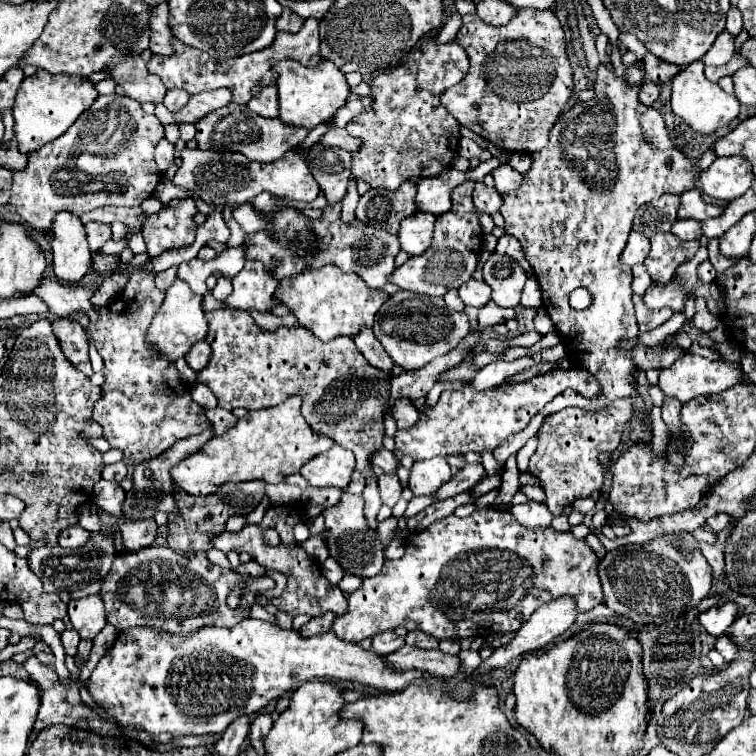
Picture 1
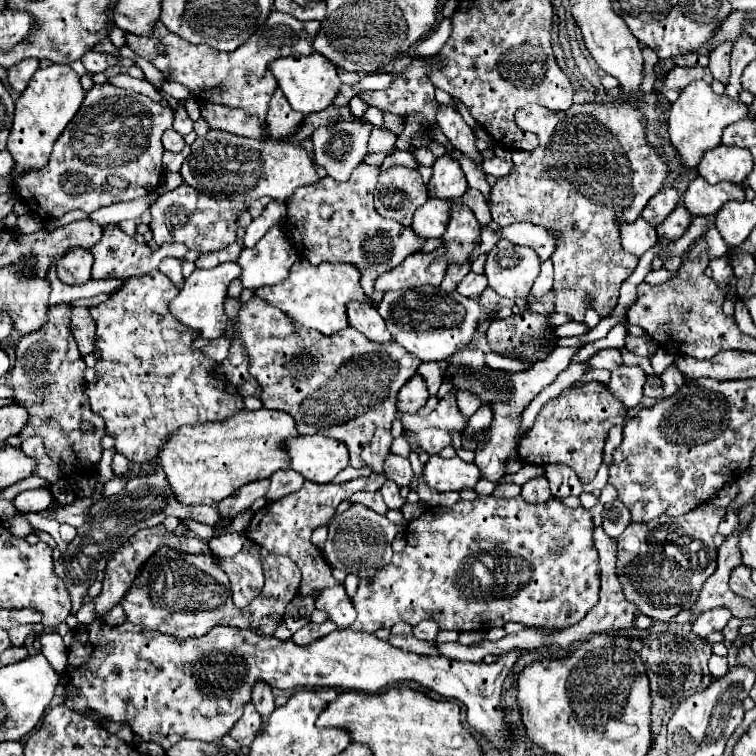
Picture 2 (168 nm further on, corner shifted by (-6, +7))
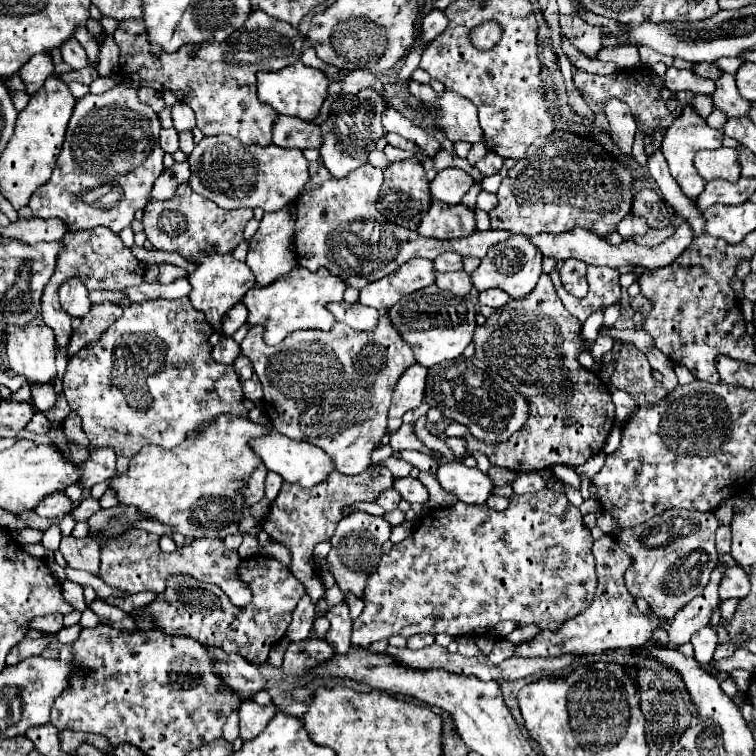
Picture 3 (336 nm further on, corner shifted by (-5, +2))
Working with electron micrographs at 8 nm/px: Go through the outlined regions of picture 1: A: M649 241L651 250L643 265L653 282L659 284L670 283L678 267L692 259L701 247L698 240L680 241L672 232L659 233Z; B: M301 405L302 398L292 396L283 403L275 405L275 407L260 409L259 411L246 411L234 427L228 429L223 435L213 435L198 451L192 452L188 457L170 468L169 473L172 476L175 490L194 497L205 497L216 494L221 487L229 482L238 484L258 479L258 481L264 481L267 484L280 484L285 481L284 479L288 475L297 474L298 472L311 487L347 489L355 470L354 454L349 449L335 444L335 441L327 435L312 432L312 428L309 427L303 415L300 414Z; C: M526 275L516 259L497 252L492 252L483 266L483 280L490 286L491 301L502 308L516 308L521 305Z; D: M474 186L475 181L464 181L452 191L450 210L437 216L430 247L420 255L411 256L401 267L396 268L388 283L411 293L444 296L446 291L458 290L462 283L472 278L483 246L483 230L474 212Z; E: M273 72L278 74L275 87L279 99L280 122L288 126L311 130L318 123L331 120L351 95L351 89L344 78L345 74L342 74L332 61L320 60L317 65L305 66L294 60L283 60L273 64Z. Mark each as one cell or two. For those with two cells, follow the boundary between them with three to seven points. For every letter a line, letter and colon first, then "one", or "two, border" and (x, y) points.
A: one
B: two, border (334, 443), (326, 450), (310, 458), (299, 469), (299, 472)
C: one
D: one
E: one

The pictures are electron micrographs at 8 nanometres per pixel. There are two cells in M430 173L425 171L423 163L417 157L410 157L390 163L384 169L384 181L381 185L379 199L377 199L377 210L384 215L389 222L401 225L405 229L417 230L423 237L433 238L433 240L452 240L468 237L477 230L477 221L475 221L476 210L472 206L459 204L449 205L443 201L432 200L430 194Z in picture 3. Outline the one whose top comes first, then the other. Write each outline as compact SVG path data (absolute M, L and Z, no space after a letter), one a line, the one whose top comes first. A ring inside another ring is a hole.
M410 157L390 163L384 169L384 181L381 185L377 210L384 215L389 222L401 225L405 229L416 230L423 217L429 211L432 197L430 194L430 173L425 171L423 163L417 157Z
M432 200L429 211L427 211L416 230L421 236L433 238L433 240L452 240L468 237L477 230L475 212L475 208L464 205L463 202L449 205L448 203L443 203L443 201Z

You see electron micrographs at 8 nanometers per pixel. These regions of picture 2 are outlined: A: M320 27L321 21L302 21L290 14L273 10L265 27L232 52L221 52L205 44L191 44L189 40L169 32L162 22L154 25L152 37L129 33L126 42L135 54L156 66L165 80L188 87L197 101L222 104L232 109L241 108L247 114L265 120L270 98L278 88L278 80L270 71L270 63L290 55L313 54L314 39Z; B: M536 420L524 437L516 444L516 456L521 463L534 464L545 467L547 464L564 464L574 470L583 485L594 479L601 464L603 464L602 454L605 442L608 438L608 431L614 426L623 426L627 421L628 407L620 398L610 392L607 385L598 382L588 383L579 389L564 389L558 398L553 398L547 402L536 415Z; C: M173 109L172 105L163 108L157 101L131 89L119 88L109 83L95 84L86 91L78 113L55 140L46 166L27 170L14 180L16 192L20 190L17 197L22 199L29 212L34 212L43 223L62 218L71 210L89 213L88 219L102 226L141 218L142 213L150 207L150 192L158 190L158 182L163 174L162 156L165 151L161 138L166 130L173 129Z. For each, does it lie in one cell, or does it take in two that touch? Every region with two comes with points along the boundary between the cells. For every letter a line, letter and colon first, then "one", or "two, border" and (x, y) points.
A: one
B: one
C: two, border (149, 197), (145, 196), (114, 202), (89, 213)

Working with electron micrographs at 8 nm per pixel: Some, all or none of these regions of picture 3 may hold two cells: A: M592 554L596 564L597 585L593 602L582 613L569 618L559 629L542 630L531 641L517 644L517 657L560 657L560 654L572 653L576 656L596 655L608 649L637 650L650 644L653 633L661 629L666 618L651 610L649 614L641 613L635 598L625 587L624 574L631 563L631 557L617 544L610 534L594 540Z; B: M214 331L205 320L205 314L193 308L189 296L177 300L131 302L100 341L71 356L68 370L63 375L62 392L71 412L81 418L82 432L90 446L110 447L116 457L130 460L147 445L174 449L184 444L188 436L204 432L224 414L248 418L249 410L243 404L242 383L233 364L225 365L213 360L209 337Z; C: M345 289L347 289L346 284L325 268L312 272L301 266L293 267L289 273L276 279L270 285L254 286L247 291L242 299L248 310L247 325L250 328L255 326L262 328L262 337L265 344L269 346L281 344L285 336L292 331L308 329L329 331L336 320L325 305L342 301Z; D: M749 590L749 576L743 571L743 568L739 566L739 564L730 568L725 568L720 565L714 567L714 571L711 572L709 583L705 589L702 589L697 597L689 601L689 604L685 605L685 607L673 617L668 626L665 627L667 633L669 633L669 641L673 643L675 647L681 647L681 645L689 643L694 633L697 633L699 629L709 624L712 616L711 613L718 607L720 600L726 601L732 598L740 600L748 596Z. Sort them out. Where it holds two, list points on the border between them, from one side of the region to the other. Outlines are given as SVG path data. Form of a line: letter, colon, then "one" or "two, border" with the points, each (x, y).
A: one
B: one
C: one
D: two, border (725, 568), (717, 585), (720, 599)

